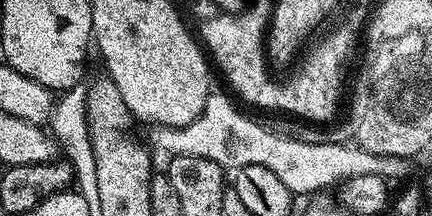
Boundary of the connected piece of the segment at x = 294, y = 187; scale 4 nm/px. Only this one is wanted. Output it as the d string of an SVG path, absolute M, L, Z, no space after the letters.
M213 91L206 98L206 106L194 122L181 128L153 127L153 153L165 152L165 157L193 156L194 158L210 158L210 162L218 162L226 170L254 166L266 166L271 170L293 195L316 192L334 182L339 183L354 178L364 172L363 167L356 166L352 152L344 145L336 142L304 142L282 136L263 128L256 120L243 116L234 103L231 95Z

